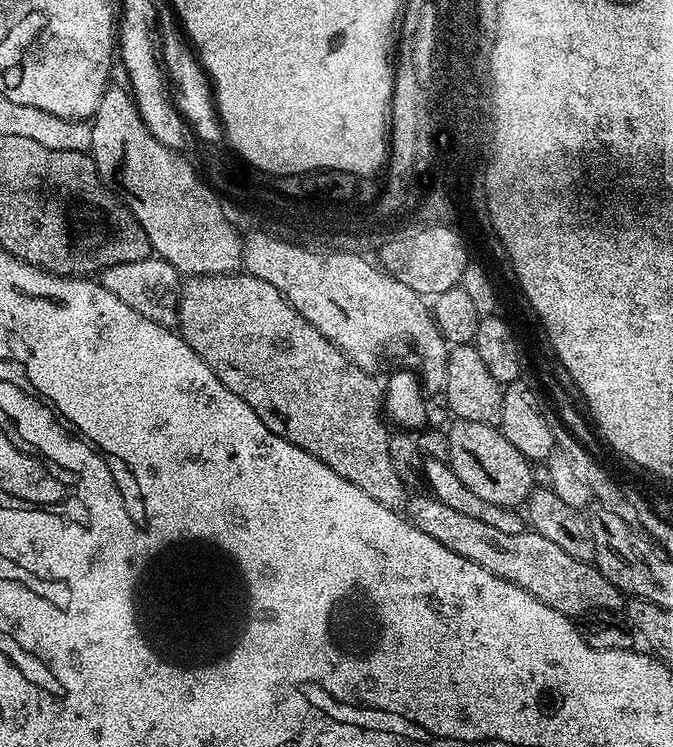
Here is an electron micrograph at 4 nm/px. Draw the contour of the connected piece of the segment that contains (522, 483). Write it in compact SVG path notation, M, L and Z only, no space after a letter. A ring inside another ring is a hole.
M456 420L449 423L446 428L446 463L452 467L454 474L473 494L478 494L478 498L483 498L486 502L494 502L494 506L503 508L516 508L523 505L524 499L534 487L532 481L533 465L500 432L499 427L492 424L483 424L482 422L466 422L465 420Z

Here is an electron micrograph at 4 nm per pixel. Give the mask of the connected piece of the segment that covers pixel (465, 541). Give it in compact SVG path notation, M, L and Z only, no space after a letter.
M420 494L407 497L406 519L422 530L422 534L430 534L430 538L442 542L446 550L454 550L454 554L462 554L462 558L482 566L482 570L490 570L490 574L526 590L538 598L538 602L569 618L579 618L585 612L597 610L612 612L621 607L622 593L596 569L595 563L570 558L566 550L542 538L542 534L531 530L501 534L495 526L486 526L486 522L478 522L478 518L469 518L431 494L416 495Z

